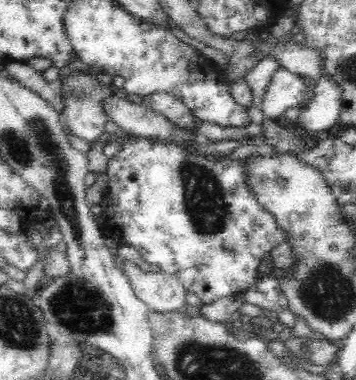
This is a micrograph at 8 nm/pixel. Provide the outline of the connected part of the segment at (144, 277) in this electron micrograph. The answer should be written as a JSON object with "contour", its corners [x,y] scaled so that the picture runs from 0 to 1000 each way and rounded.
{"contour":[[[354,682],[331,700],[374,776],[416,813],[469,824],[522,808],[522,763],[492,724],[404,716],[382,689]]]}

